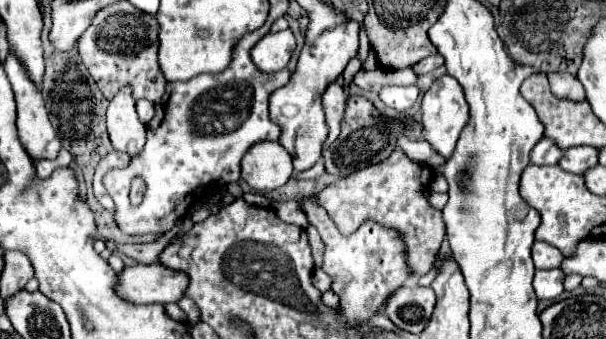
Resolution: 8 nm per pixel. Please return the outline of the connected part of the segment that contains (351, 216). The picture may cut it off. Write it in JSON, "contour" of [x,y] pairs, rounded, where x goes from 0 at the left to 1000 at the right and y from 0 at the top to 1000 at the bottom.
{"contour":[[[655,437],[639,472],[632,472],[632,484],[583,507],[579,519],[556,531],[520,578],[566,690],[586,684],[586,673],[592,673],[599,649],[619,649],[625,661],[655,673],[672,720],[678,796],[685,808],[698,808],[715,791],[715,773],[724,749],[724,726],[734,702],[731,637],[724,619],[711,614],[701,584],[711,525],[715,501],[708,490],[675,472]]]}

